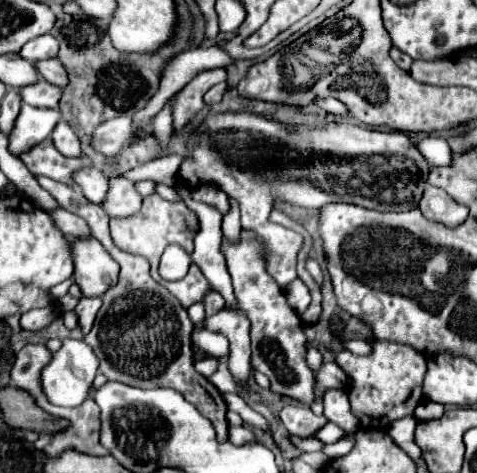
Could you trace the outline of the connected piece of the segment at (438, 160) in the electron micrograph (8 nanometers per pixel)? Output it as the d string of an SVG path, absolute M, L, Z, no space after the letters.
M427 136L427 138L417 142L417 148L431 162L431 166L451 166L453 152L451 152L449 144L443 138Z

